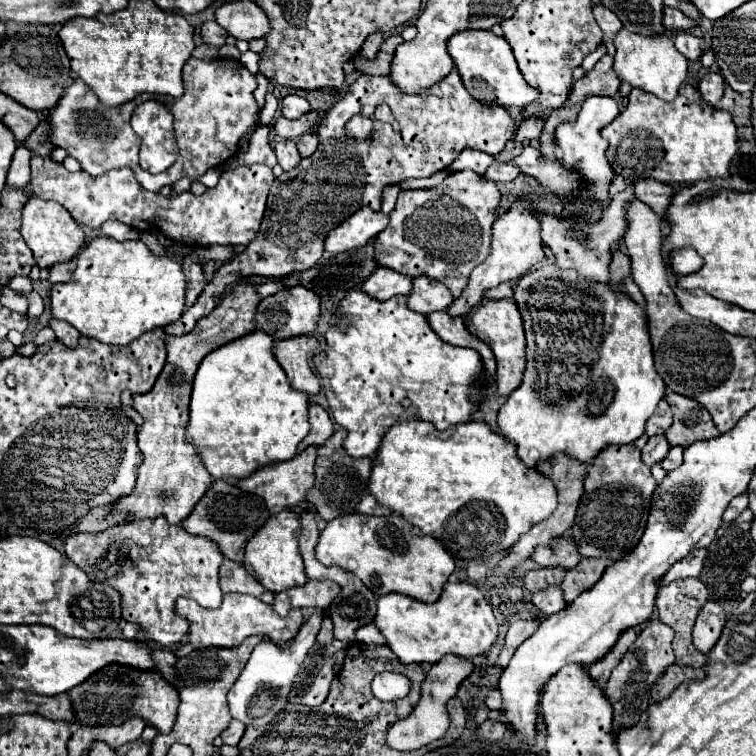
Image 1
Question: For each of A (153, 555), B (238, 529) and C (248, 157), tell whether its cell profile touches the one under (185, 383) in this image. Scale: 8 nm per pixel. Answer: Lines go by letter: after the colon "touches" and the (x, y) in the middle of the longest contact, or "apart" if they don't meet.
A: touches (154, 518)
B: touches (196, 502)
C: apart

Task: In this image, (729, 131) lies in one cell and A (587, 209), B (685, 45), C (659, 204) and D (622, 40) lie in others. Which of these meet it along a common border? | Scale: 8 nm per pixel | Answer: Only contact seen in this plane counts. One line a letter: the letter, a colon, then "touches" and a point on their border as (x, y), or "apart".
A: touches (607, 143)
B: apart
C: touches (655, 179)
D: touches (657, 95)

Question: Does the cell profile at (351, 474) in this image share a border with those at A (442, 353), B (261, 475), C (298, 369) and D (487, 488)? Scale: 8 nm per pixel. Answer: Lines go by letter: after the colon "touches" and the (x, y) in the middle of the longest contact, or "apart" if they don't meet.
A: touches (347, 451)
B: touches (313, 474)
C: apart
D: touches (369, 474)

